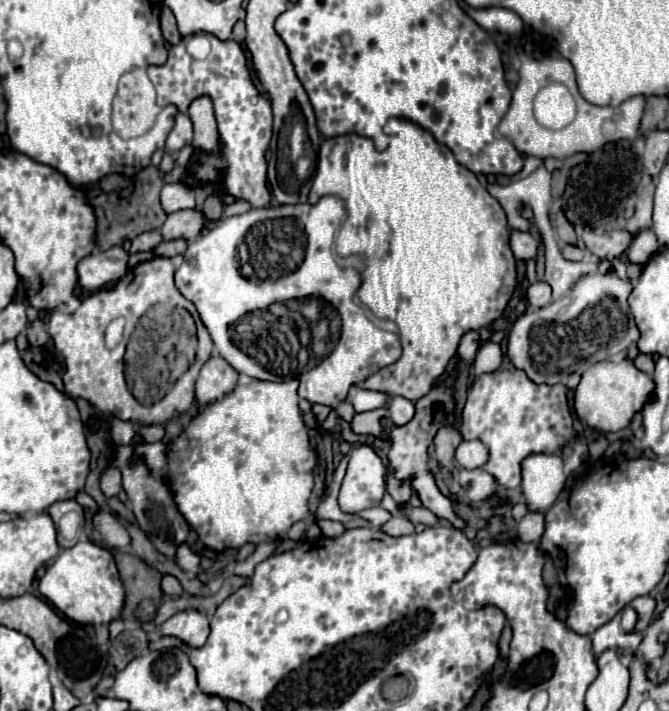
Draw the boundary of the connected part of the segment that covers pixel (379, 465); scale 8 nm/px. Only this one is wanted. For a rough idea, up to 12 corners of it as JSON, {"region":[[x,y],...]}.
{"region":[[353,447],[339,493],[359,513],[385,493],[387,467],[371,447]]}

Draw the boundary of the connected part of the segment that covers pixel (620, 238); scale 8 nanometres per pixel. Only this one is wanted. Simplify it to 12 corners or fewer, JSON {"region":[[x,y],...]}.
{"region":[[585,229],[581,239],[593,255],[619,259],[633,245],[625,229],[595,233]]}

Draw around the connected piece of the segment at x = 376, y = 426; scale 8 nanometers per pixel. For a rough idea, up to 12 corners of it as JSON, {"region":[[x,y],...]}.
{"region":[[386,407],[355,413],[351,431],[383,437],[379,419]]}

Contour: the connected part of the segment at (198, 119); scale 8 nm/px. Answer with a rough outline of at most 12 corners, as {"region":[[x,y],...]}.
{"region":[[197,97],[189,105],[195,131],[193,147],[215,153],[219,133],[211,99]]}

